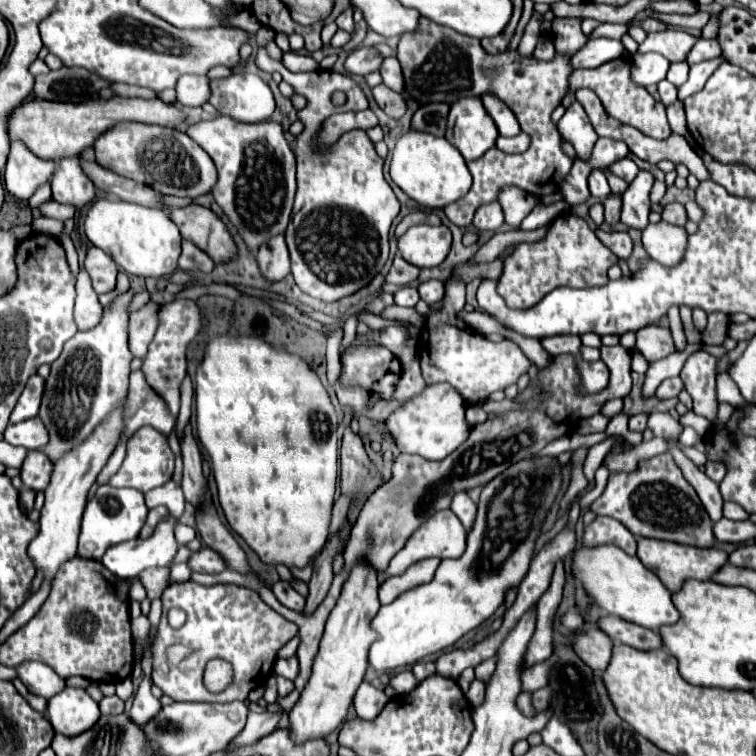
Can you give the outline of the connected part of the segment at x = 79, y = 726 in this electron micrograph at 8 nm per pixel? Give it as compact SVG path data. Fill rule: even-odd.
M64 688L48 700L46 718L54 726L54 732L78 736L96 724L100 710L84 688Z

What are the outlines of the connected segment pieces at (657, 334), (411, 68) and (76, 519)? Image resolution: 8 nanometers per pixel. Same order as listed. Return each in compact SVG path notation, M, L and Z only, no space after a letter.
M648 326L636 332L636 348L644 354L644 358L648 362L666 358L668 354L672 354L674 342L670 336L668 328L660 328L660 326Z
M422 18L418 32L404 34L396 48L396 58L400 60L404 74L404 94L416 100L418 104L446 102L452 104L464 96L482 96L492 92L498 96L518 118L524 132L530 134L532 142L524 154L504 154L500 150L488 150L478 160L468 162L474 184L466 196L448 204L444 214L456 226L470 226L474 212L482 204L498 200L498 194L508 188L520 188L532 196L550 196L560 190L560 184L566 180L574 160L562 150L562 140L552 124L552 112L562 102L568 76L572 68L572 56L556 52L552 60L538 60L534 56L522 56L518 50L488 54L484 52L480 40L472 40L452 28L432 24L432 20Z
M122 406L116 408L108 416L108 420L104 420L90 434L90 438L86 438L80 446L76 446L74 450L64 454L54 466L52 480L46 488L46 502L44 502L44 508L40 510L40 522L38 522L40 532L28 546L28 556L34 564L34 568L42 570L46 580L54 580L60 566L76 556L80 520L82 520L82 512L84 512L84 506L88 500L88 492L90 492L90 486L94 484L96 476L104 468L106 460L114 452L114 448L118 444L116 440L120 440L120 432L122 432L122 426L120 426L122 418L120 416L122 416Z

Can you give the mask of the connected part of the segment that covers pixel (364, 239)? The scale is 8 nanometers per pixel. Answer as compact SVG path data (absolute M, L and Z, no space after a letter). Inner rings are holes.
M266 48L256 50L254 62L262 72L280 72L282 78L308 100L308 106L298 112L304 132L296 136L298 190L292 220L286 228L286 244L292 258L292 276L300 290L324 302L338 302L368 286L386 264L388 230L400 212L400 202L384 180L384 160L374 152L374 144L364 130L344 132L334 144L316 150L314 134L332 114L365 110L369 102L350 76L322 68L312 72L290 72L282 62L274 60ZM338 90L348 98L342 108L330 102L332 92Z

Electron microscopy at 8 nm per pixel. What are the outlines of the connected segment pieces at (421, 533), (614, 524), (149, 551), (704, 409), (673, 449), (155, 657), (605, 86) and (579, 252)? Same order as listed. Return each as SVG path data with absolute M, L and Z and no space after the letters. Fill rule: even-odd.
M442 510L442 512L436 512L432 518L428 518L404 544L404 548L390 560L390 566L378 574L378 584L382 584L384 580L388 580L390 576L396 576L396 574L402 574L408 566L412 566L414 562L418 560L424 560L424 558L432 558L432 556L438 556L438 558L460 558L466 550L466 532L464 532L464 526L460 524L460 520L456 518L456 514L452 510Z
M598 516L584 530L582 544L586 548L596 548L604 544L614 544L622 548L626 554L636 554L636 536L618 520L608 516Z
M168 516L164 522L158 524L152 538L142 540L134 538L124 544L116 544L108 548L102 556L102 564L120 578L132 578L144 572L146 568L168 566L178 550L178 542L174 538L176 520Z
M694 352L688 356L680 378L684 382L684 388L688 390L688 394L694 400L694 412L706 416L708 420L714 420L716 416L716 376L714 376L714 368L716 368L716 358L710 356L708 352Z
M666 438L666 442L670 444L668 454L672 454L672 458L676 460L676 464L680 466L684 478L692 484L692 488L696 490L696 494L702 500L702 506L706 508L708 516L712 522L722 518L722 496L718 490L718 484L712 482L680 448L678 448L678 438Z
M192 580L182 584L170 584L162 594L162 618L152 650L152 682L176 702L246 700L250 690L262 686L268 680L278 650L296 634L298 634L296 624L274 612L250 588L234 584L200 586ZM172 606L182 608L188 614L188 620L180 630L174 630L166 620L166 612ZM174 644L184 644L190 648L190 652L184 654L178 662L174 662L168 656L168 648ZM214 658L226 660L234 668L232 684L222 694L212 694L208 692L208 688L204 688L204 666Z
M616 58L616 60L610 60L598 68L578 68L572 72L570 76L570 92L574 92L576 88L592 88L598 98L602 100L606 112L618 120L618 122L624 122L624 124L630 124L634 128L638 128L640 132L644 132L646 136L652 136L652 138L658 138L658 140L664 140L670 136L670 126L666 122L666 108L662 102L654 100L646 88L640 88L638 84L632 84L632 76L630 76L630 60L628 58Z
M562 214L552 222L544 240L534 244L516 244L508 256L500 256L500 262L502 274L496 280L498 294L510 308L530 308L558 286L604 286L608 282L606 270L618 262L618 256L598 240L594 230L590 230L582 218Z

